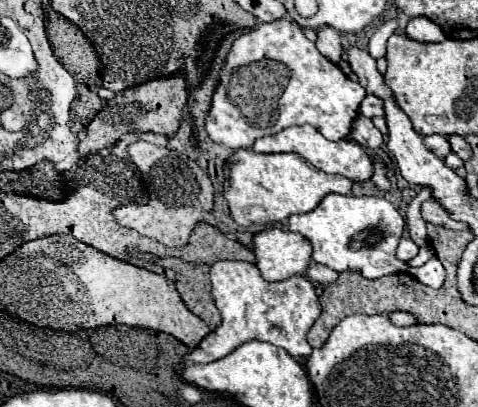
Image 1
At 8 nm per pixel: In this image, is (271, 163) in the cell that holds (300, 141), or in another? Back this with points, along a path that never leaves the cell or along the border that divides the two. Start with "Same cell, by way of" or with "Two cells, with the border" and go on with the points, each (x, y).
Two cells, with the border (252, 149), (253, 152), (261, 154), (294, 152), (299, 156), (303, 156), (315, 168), (327, 172), (327, 174), (338, 174), (353, 181)

